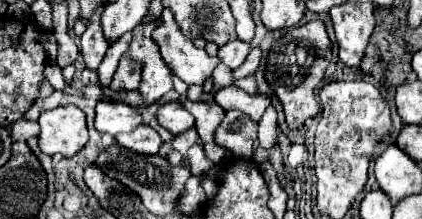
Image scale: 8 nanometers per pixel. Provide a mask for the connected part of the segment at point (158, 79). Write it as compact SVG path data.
M159 20L149 24L137 24L133 28L133 40L129 46L129 56L141 64L141 82L137 86L137 92L145 100L145 104L159 102L163 94L173 90L173 80L169 68L165 68L165 62L159 56L157 44L151 40L151 32L159 26Z

